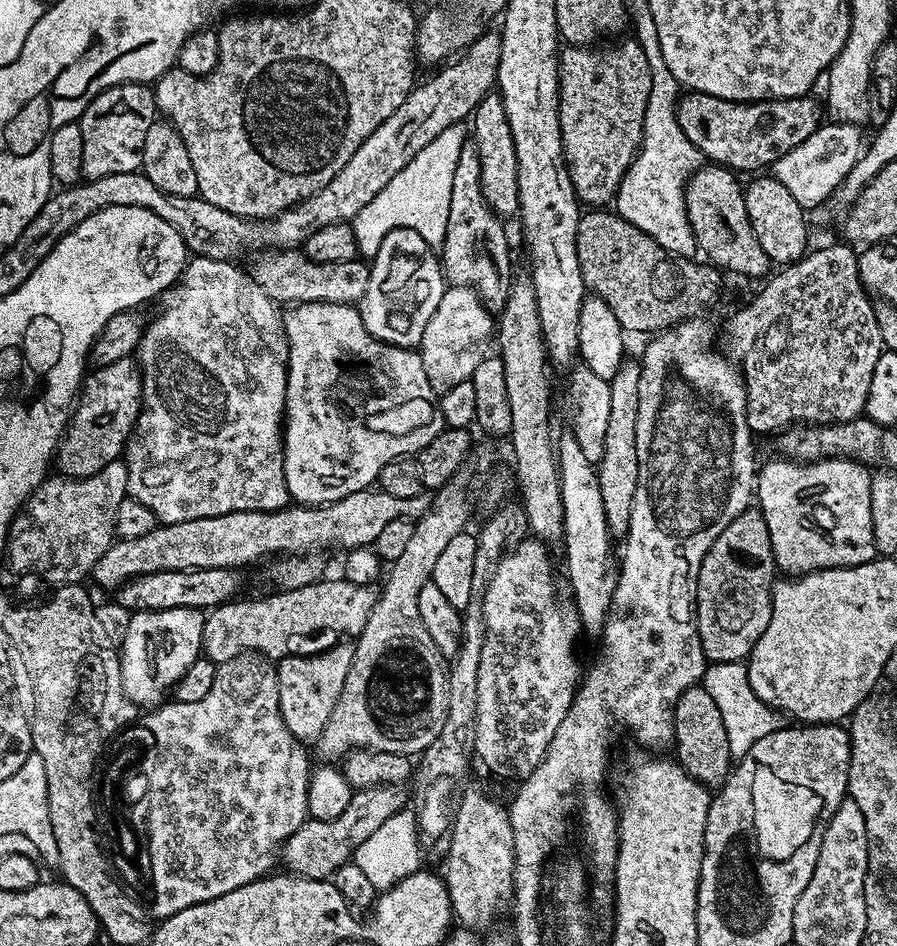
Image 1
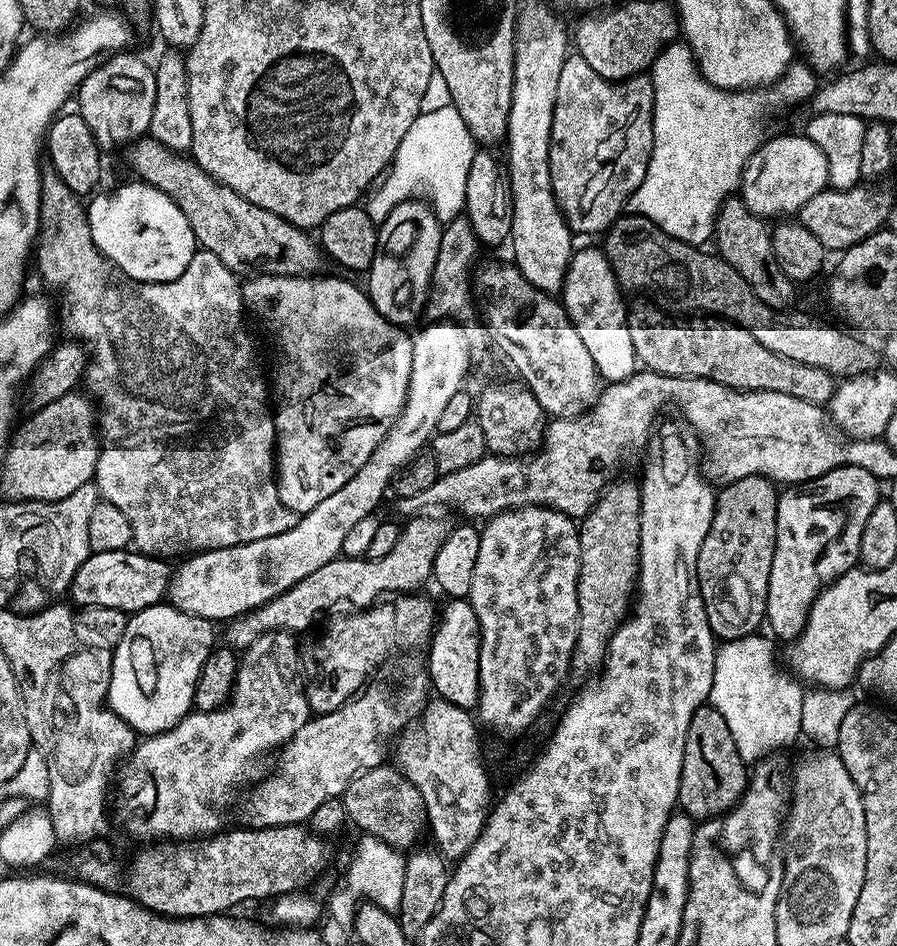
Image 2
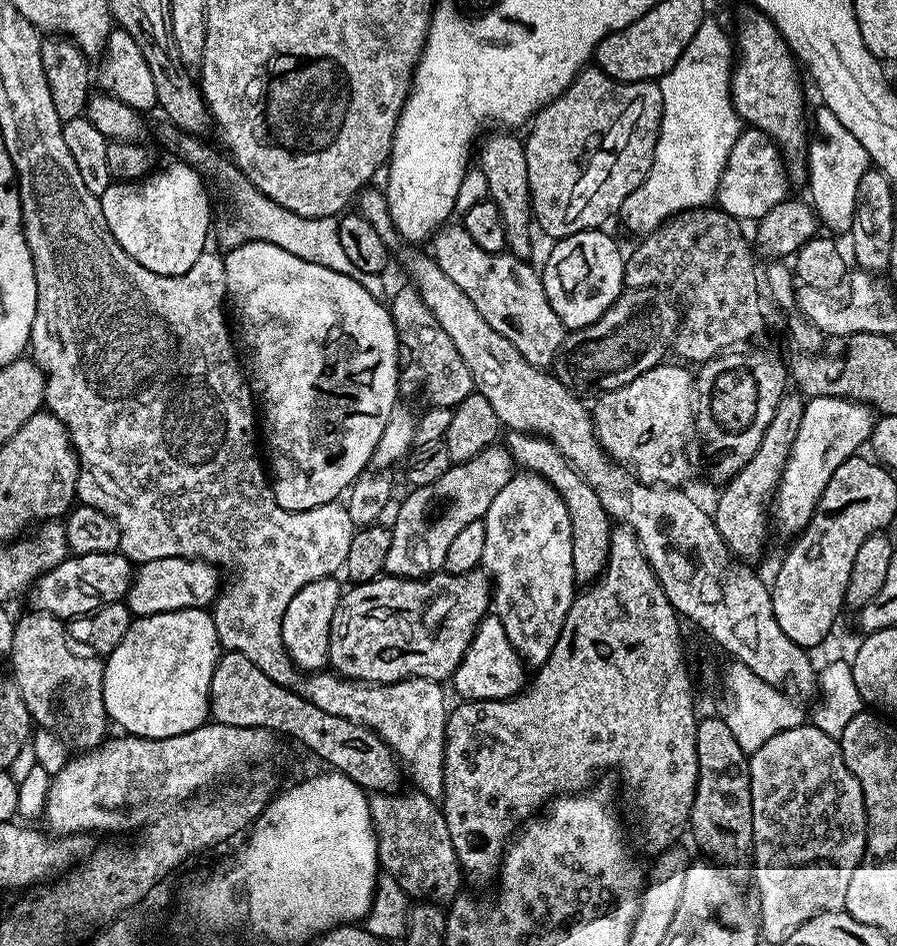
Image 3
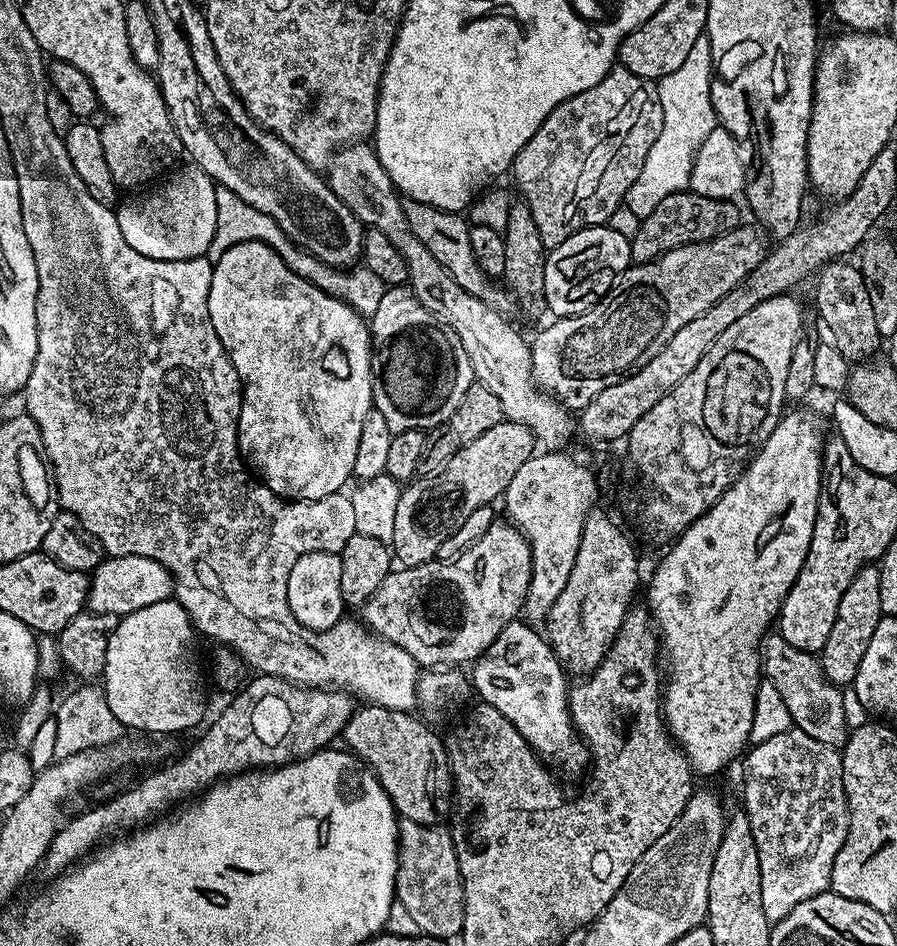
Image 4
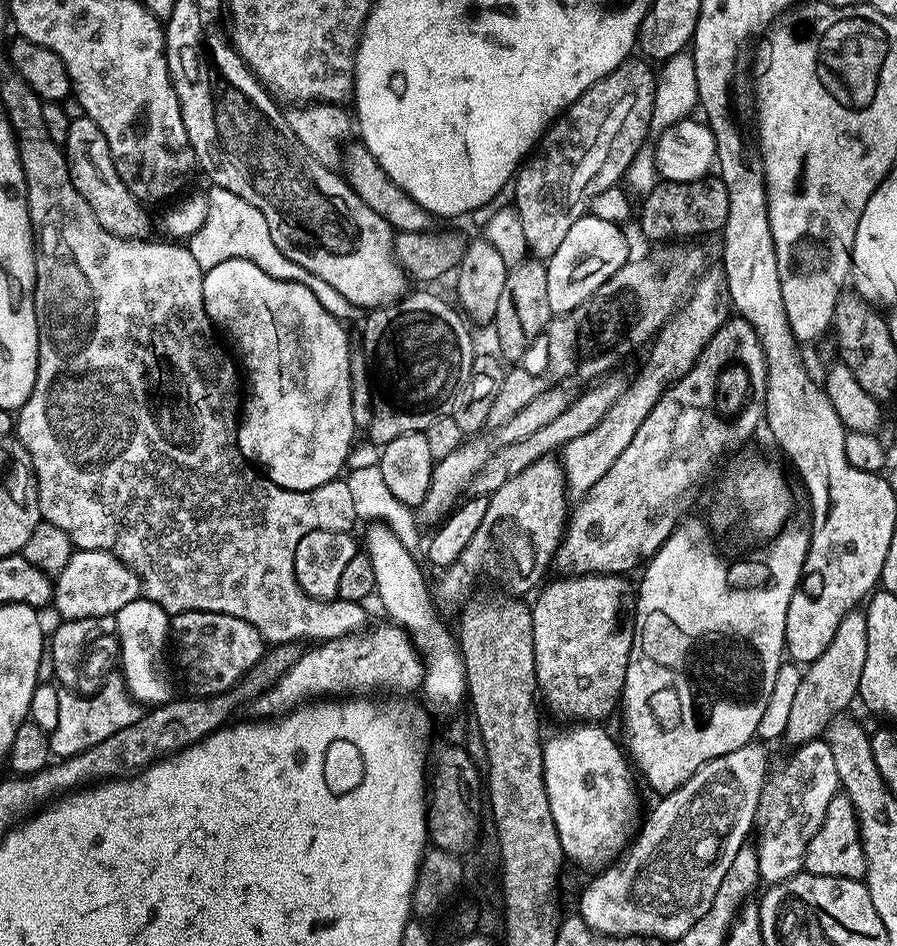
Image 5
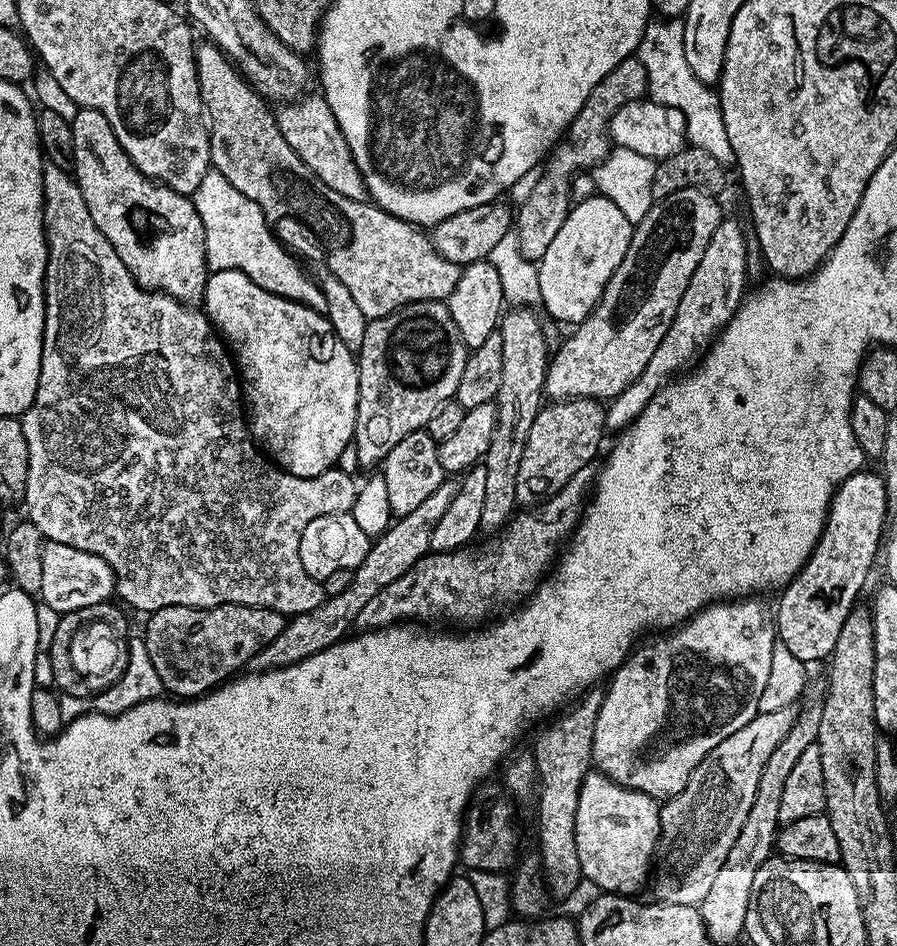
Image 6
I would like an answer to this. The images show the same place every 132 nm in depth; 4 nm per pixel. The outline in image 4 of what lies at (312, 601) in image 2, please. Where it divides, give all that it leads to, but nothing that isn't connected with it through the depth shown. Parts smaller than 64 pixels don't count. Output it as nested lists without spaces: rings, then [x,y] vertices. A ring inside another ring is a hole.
[[[505,418],[498,426],[486,430],[486,434],[474,438],[474,442],[465,444],[458,449],[454,458],[450,458],[450,462],[435,477],[435,480],[437,479],[437,494],[449,496],[450,499],[456,500],[456,504],[444,504],[437,512],[435,508],[436,492],[428,485],[429,481],[424,478],[413,479],[401,491],[398,498],[398,508],[395,511],[394,534],[390,543],[395,559],[404,566],[426,564],[429,560],[437,559],[442,542],[446,542],[446,538],[450,538],[450,534],[454,534],[454,530],[458,530],[458,526],[462,526],[462,522],[466,518],[470,518],[470,514],[474,514],[474,510],[499,501],[503,497],[506,486],[510,486],[510,478],[514,478],[514,474],[518,474],[522,462],[529,460],[537,451],[537,448],[538,441],[532,435],[532,431],[513,420]]]

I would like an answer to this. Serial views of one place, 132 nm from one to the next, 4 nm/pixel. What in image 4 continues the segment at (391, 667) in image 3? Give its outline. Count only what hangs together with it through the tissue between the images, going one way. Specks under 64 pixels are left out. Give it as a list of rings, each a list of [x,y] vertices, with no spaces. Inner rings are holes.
[[[497,519],[490,526],[490,530],[486,530],[486,534],[482,534],[482,538],[478,538],[474,543],[469,544],[455,560],[445,562],[439,558],[429,560],[426,564],[413,564],[411,566],[400,566],[388,573],[386,582],[382,582],[382,586],[378,586],[378,590],[374,590],[374,594],[366,601],[362,609],[362,620],[365,625],[376,635],[381,636],[383,640],[394,642],[398,646],[402,646],[402,650],[406,650],[406,654],[410,654],[415,658],[417,665],[423,666],[428,670],[436,670],[441,666],[464,666],[460,664],[471,665],[484,655],[485,650],[494,642],[494,638],[498,638],[498,634],[502,634],[502,630],[507,624],[517,619],[521,615],[524,607],[524,599],[528,593],[530,586],[530,574],[532,573],[532,548],[528,544],[528,539],[516,529],[515,524],[507,519]]]

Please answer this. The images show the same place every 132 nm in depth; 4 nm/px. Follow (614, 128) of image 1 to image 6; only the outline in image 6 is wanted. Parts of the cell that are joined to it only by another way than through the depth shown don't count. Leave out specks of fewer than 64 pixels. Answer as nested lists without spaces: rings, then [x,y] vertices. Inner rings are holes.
[[[636,54],[618,62],[618,66],[614,66],[614,70],[610,70],[610,74],[606,74],[606,78],[602,78],[602,82],[594,86],[594,90],[590,90],[590,98],[582,102],[582,110],[578,110],[567,132],[547,157],[541,177],[531,191],[530,198],[518,205],[514,216],[514,231],[520,252],[526,259],[539,262],[550,247],[550,242],[554,242],[562,222],[566,222],[572,177],[596,168],[609,153],[608,119],[619,108],[626,106],[626,102],[645,99],[647,90],[646,66],[642,66],[639,55]]]

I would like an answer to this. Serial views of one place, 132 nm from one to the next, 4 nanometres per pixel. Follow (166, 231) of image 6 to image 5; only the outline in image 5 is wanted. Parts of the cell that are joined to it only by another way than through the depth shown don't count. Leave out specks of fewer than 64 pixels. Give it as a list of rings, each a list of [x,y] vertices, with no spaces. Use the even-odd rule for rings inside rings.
[[[86,115],[77,120],[70,120],[70,134],[66,134],[66,142],[62,147],[64,155],[68,158],[74,190],[78,190],[82,198],[86,198],[90,210],[94,210],[94,218],[98,218],[98,222],[102,222],[102,226],[115,236],[147,237],[149,209],[134,196],[126,182],[122,182],[114,158],[110,154],[106,134],[98,130],[96,123]]]

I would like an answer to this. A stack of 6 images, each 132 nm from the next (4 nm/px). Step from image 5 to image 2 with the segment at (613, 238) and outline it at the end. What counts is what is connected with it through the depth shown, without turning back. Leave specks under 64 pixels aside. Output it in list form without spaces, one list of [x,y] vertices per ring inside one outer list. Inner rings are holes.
[[[599,247],[573,251],[564,279],[562,303],[574,330],[578,330],[578,338],[582,338],[590,358],[594,358],[599,379],[604,382],[622,382],[638,371],[638,345],[631,338],[623,298],[620,284]]]

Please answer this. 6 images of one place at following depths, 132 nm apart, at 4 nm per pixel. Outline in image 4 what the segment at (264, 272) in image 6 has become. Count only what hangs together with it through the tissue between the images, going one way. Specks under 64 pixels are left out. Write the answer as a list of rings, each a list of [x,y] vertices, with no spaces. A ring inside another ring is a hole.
[[[221,187],[216,189],[216,205],[218,206],[218,222],[214,226],[214,238],[207,250],[209,257],[219,258],[222,254],[226,254],[226,250],[230,250],[230,246],[238,246],[246,242],[262,242],[266,246],[270,246],[270,250],[274,250],[274,254],[278,254],[278,258],[282,258],[282,262],[286,262],[286,266],[290,270],[294,270],[294,274],[306,278],[306,282],[318,286],[318,290],[322,290],[334,298],[343,300],[346,297],[349,306],[355,308],[361,316],[371,318],[374,310],[378,310],[386,287],[382,278],[378,278],[378,274],[370,274],[368,268],[361,267],[359,269],[360,296],[356,292],[348,294],[348,287],[352,284],[351,278],[347,276],[349,273],[339,268],[332,268],[318,257],[311,256],[309,252],[305,252],[304,249],[298,247],[280,229],[278,222],[274,222],[274,218],[262,214],[262,210],[254,210],[254,206],[242,202],[242,198],[238,198],[238,194]]]

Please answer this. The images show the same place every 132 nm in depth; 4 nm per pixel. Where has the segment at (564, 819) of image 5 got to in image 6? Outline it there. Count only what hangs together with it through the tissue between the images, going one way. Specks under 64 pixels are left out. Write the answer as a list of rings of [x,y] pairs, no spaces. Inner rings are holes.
[[[589,771],[578,794],[576,849],[580,874],[608,894],[636,894],[650,880],[648,867],[658,852],[661,805],[645,792],[615,784],[609,776]]]

